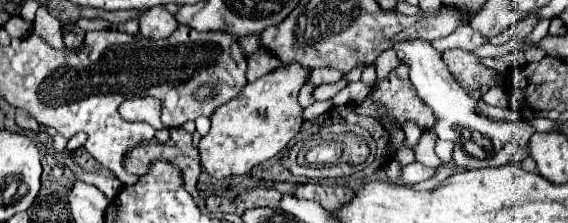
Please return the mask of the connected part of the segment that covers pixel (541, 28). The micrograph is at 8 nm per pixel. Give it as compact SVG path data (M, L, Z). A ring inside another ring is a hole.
M541 20L538 22L533 31L525 38L525 43L536 43L548 34L550 20Z

